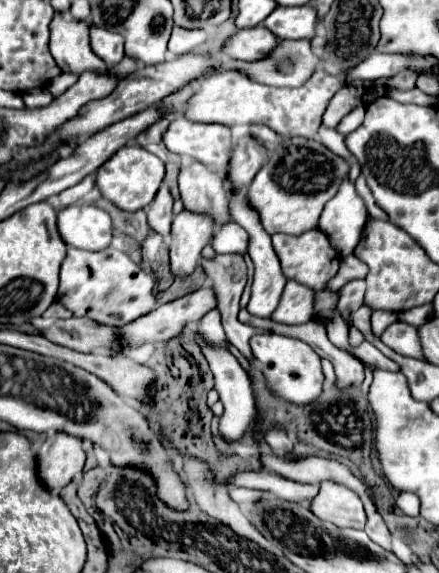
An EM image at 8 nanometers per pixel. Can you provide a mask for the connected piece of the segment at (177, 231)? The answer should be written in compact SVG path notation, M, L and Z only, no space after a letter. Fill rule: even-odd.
M182 211L172 221L170 241L170 271L174 277L186 279L194 273L200 251L210 243L210 221L206 217L194 217L194 213Z

